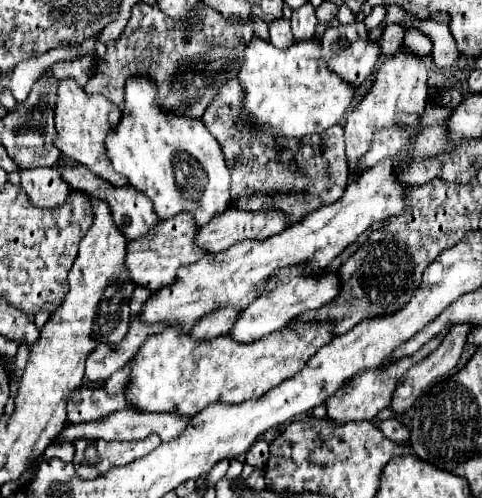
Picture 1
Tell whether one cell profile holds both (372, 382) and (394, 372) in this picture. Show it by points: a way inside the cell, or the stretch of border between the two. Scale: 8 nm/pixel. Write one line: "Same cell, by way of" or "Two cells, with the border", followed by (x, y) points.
Same cell, by way of (380, 376)

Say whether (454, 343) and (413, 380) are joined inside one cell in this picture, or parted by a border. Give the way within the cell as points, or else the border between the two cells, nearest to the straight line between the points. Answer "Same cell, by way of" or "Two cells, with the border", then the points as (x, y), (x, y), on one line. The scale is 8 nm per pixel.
Same cell, by way of (439, 367), (418, 380)

